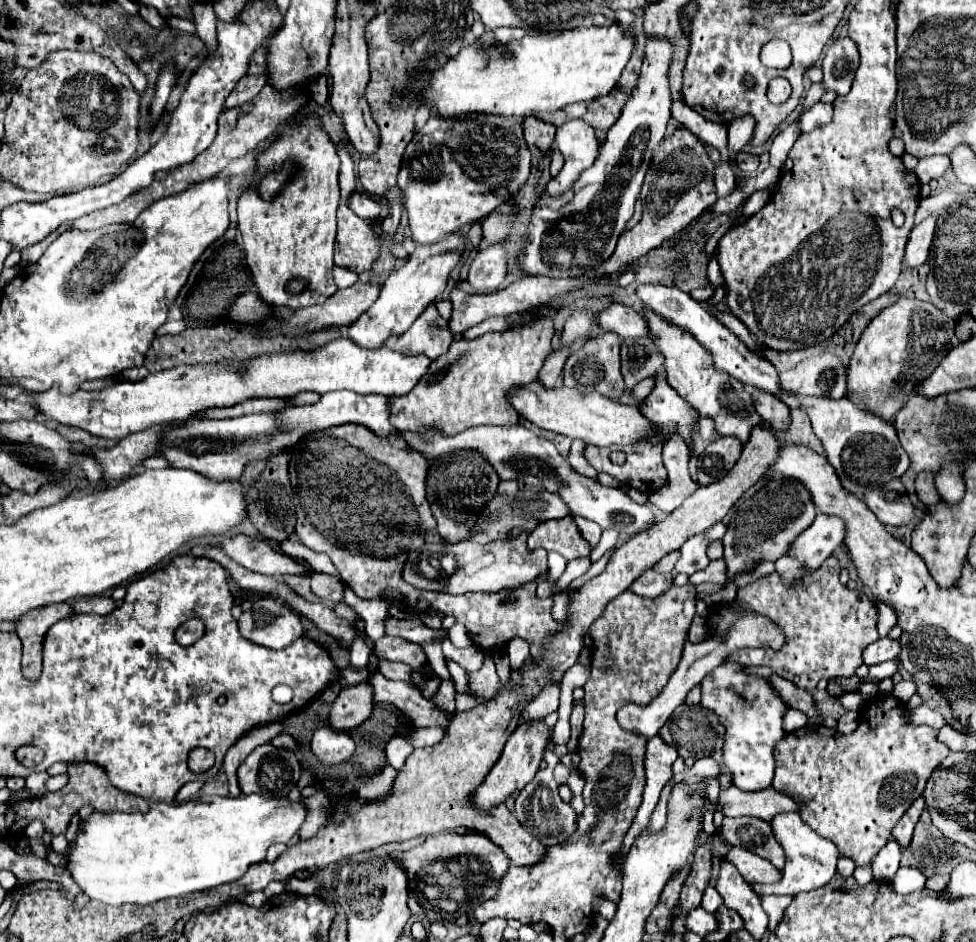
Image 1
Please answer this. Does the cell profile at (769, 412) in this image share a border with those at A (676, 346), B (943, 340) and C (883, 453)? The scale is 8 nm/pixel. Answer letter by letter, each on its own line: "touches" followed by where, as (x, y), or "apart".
A: touches (756, 408)
B: apart
C: touches (783, 400)

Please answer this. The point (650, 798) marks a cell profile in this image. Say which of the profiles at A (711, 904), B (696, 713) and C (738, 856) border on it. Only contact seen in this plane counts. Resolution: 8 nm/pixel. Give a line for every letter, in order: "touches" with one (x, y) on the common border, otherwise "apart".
A: apart
B: touches (669, 743)
C: apart

